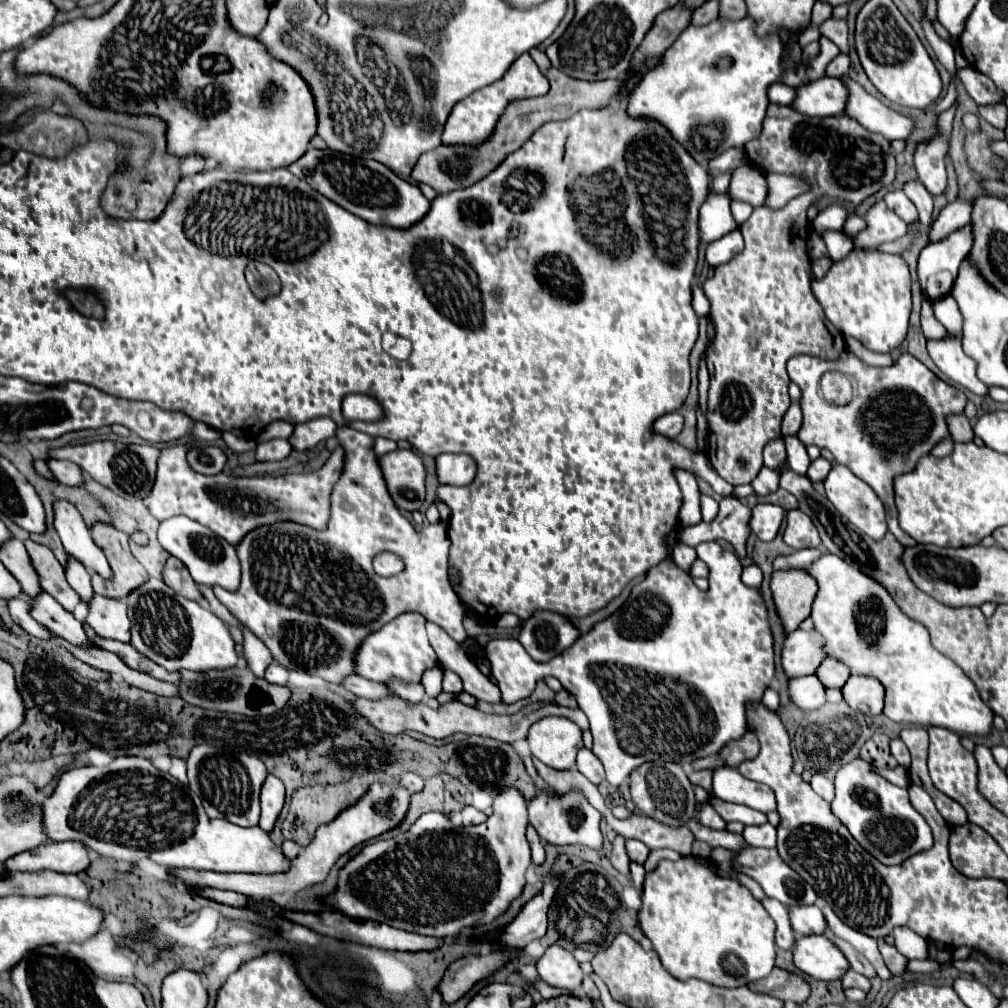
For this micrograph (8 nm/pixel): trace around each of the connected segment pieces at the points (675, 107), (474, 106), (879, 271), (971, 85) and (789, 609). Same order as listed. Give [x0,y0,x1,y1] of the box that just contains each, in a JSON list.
[[626,19,840,165],[442,53,549,143],[812,249,910,353],[956,67,1002,105],[770,569,816,631]]

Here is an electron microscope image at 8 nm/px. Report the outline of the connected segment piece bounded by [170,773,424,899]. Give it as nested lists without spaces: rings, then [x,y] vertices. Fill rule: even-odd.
[[[406,773],[404,779],[400,779],[400,785],[382,785],[376,783],[370,787],[370,791],[364,795],[364,799],[360,799],[356,805],[348,807],[346,811],[342,811],[332,823],[322,825],[316,831],[316,837],[312,839],[312,843],[296,857],[290,861],[290,869],[278,875],[252,875],[252,873],[212,873],[212,871],[194,871],[194,869],[170,869],[176,877],[178,877],[178,891],[186,893],[190,885],[208,885],[208,887],[216,887],[216,889],[226,889],[226,891],[236,891],[248,897],[256,897],[256,899],[272,899],[274,895],[282,895],[286,893],[298,893],[304,887],[310,887],[314,883],[320,883],[326,879],[328,871],[332,869],[332,865],[336,863],[336,859],[344,853],[348,853],[352,847],[378,837],[380,833],[392,829],[394,825],[398,825],[406,811],[408,811],[408,797],[414,791],[420,791],[424,787],[424,781],[414,775],[414,773]]]

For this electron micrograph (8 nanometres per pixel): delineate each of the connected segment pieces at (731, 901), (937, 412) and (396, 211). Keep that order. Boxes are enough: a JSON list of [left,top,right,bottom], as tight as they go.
[[640,855,776,987],[788,351,966,545],[288,147,430,229]]

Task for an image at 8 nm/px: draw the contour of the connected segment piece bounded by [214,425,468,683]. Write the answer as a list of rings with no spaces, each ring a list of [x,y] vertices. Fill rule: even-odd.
[[[348,425],[337,428],[336,438],[345,450],[345,461],[342,474],[338,482],[334,485],[331,493],[331,514],[328,529],[326,529],[326,531],[314,531],[314,529],[310,529],[310,527],[302,527],[302,525],[296,525],[296,523],[276,523],[276,525],[270,525],[270,527],[258,527],[258,529],[250,531],[250,533],[242,539],[242,543],[236,547],[238,557],[240,557],[240,563],[242,563],[242,583],[240,583],[238,591],[230,592],[222,587],[214,587],[214,595],[218,597],[218,601],[230,609],[230,613],[240,621],[240,625],[244,625],[246,629],[250,629],[250,631],[270,649],[274,661],[278,661],[278,663],[284,665],[286,669],[306,669],[306,671],[310,671],[310,673],[322,677],[322,679],[326,679],[326,681],[330,681],[330,683],[342,683],[348,675],[356,673],[356,671],[354,671],[356,665],[352,665],[352,659],[356,657],[356,647],[360,647],[360,643],[362,643],[368,635],[372,635],[372,631],[382,629],[382,625],[390,623],[394,617],[398,617],[398,615],[404,613],[404,611],[418,611],[418,613],[422,613],[428,621],[440,625],[456,643],[464,643],[464,641],[468,639],[468,635],[466,635],[464,627],[462,627],[462,605],[458,603],[458,595],[454,593],[454,589],[452,589],[452,585],[450,585],[450,581],[448,581],[448,547],[450,547],[450,539],[446,531],[447,523],[445,521],[438,521],[438,523],[429,524],[428,527],[422,529],[422,533],[418,533],[418,531],[408,523],[408,519],[402,517],[402,513],[396,509],[392,497],[388,495],[388,489],[386,489],[386,483],[384,483],[382,471],[380,471],[380,467],[378,467],[378,457],[374,455],[374,449],[372,449],[372,437],[360,437],[360,435],[362,435],[362,433],[358,433],[356,429],[352,429],[352,427]],[[382,551],[390,551],[390,553],[398,555],[398,557],[404,561],[404,571],[398,573],[398,575],[394,575],[394,577],[380,577],[380,575],[376,575],[376,571],[374,571],[374,567],[372,567],[372,561],[374,561],[374,557],[376,557],[378,553],[382,553]],[[316,629],[318,629],[318,631],[322,629],[324,633],[328,633],[330,649],[320,649],[320,647],[316,645],[316,639],[320,637],[320,633],[316,633]],[[310,639],[312,639],[312,645],[314,645],[314,649],[316,649],[314,655],[308,655],[308,643],[310,643]]]

